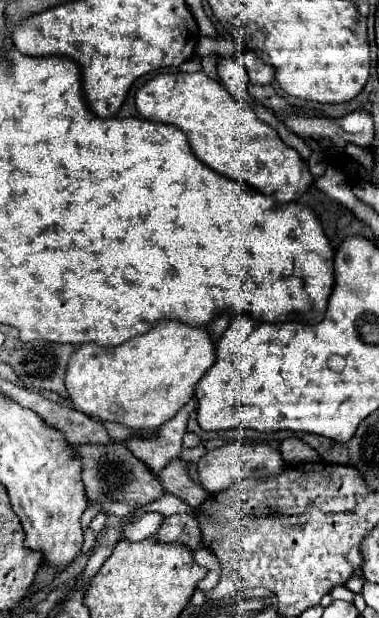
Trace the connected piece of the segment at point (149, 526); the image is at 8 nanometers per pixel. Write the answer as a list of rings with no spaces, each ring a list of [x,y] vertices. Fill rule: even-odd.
[[[143,513],[141,517],[133,519],[131,523],[125,525],[123,533],[119,535],[117,541],[143,541],[149,539],[157,533],[159,525],[163,521],[161,513]]]

